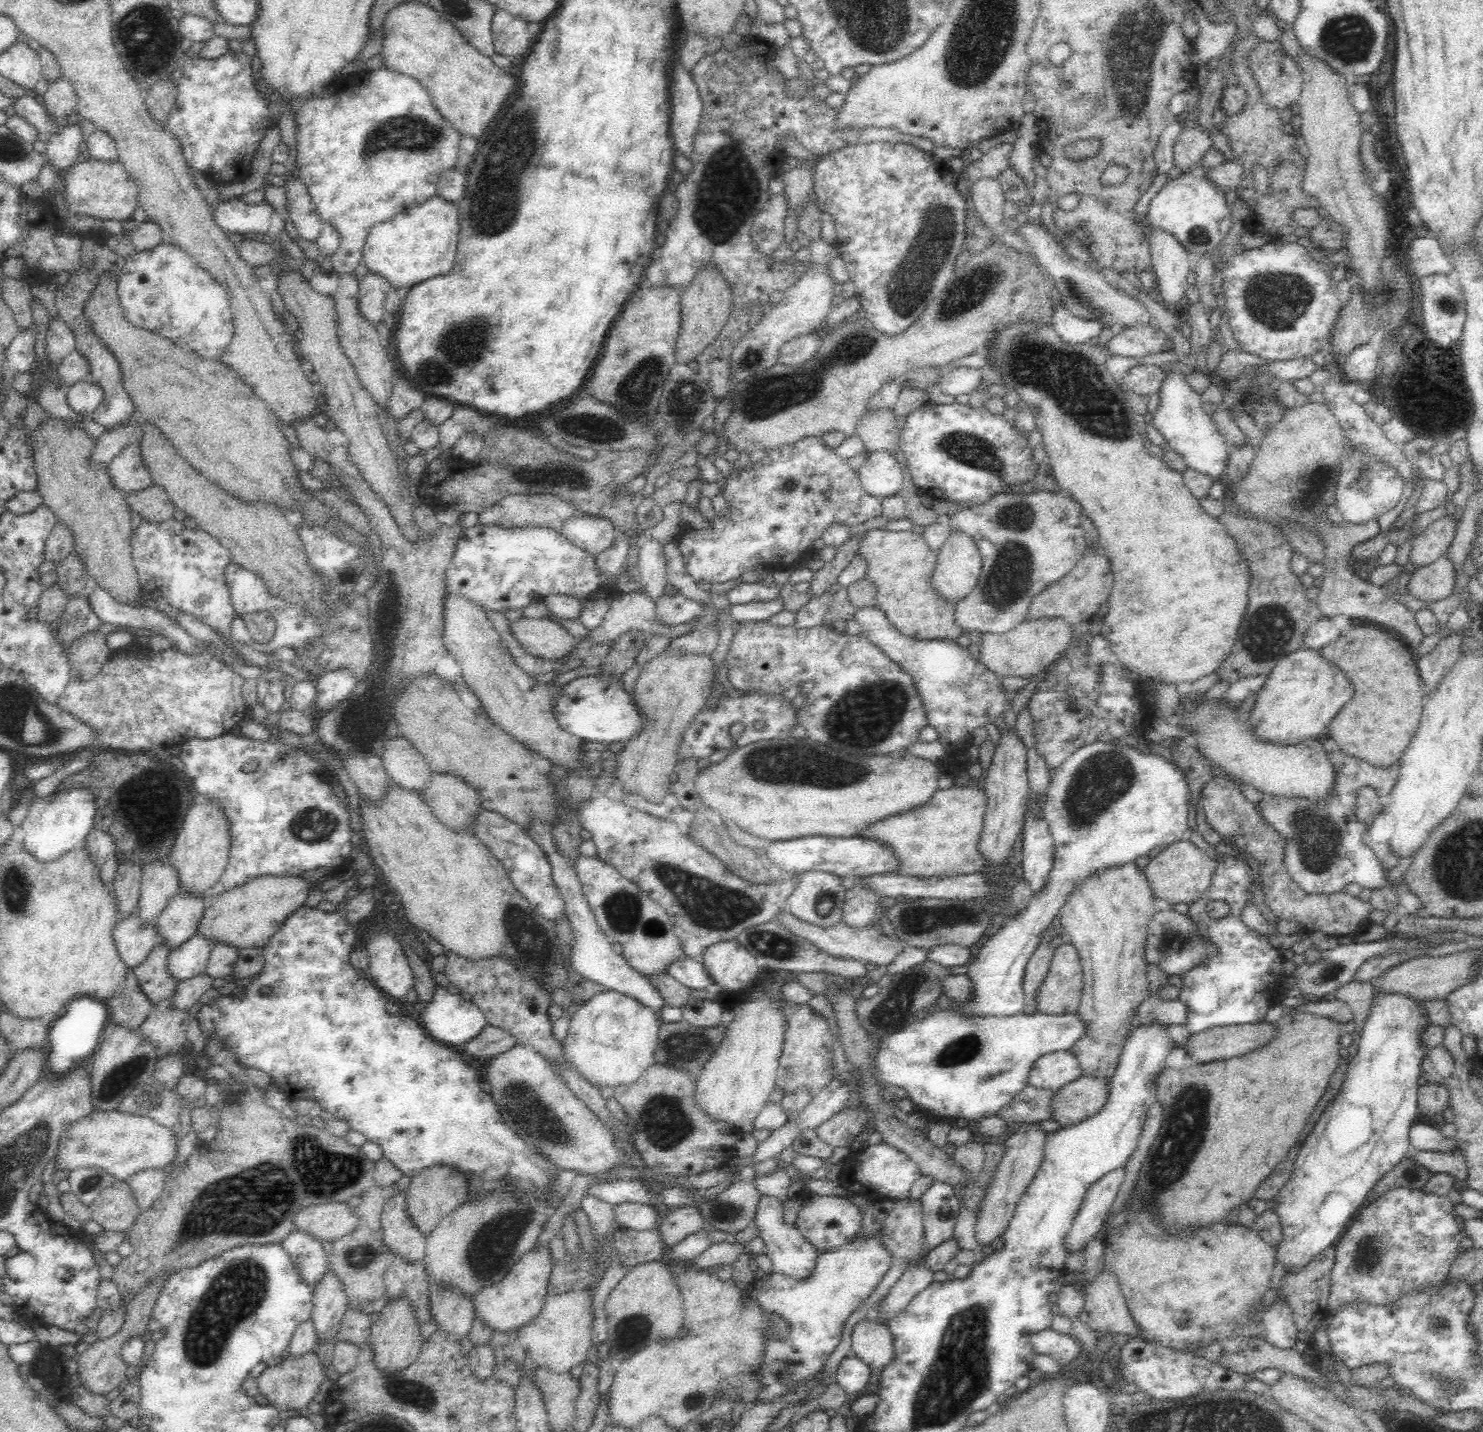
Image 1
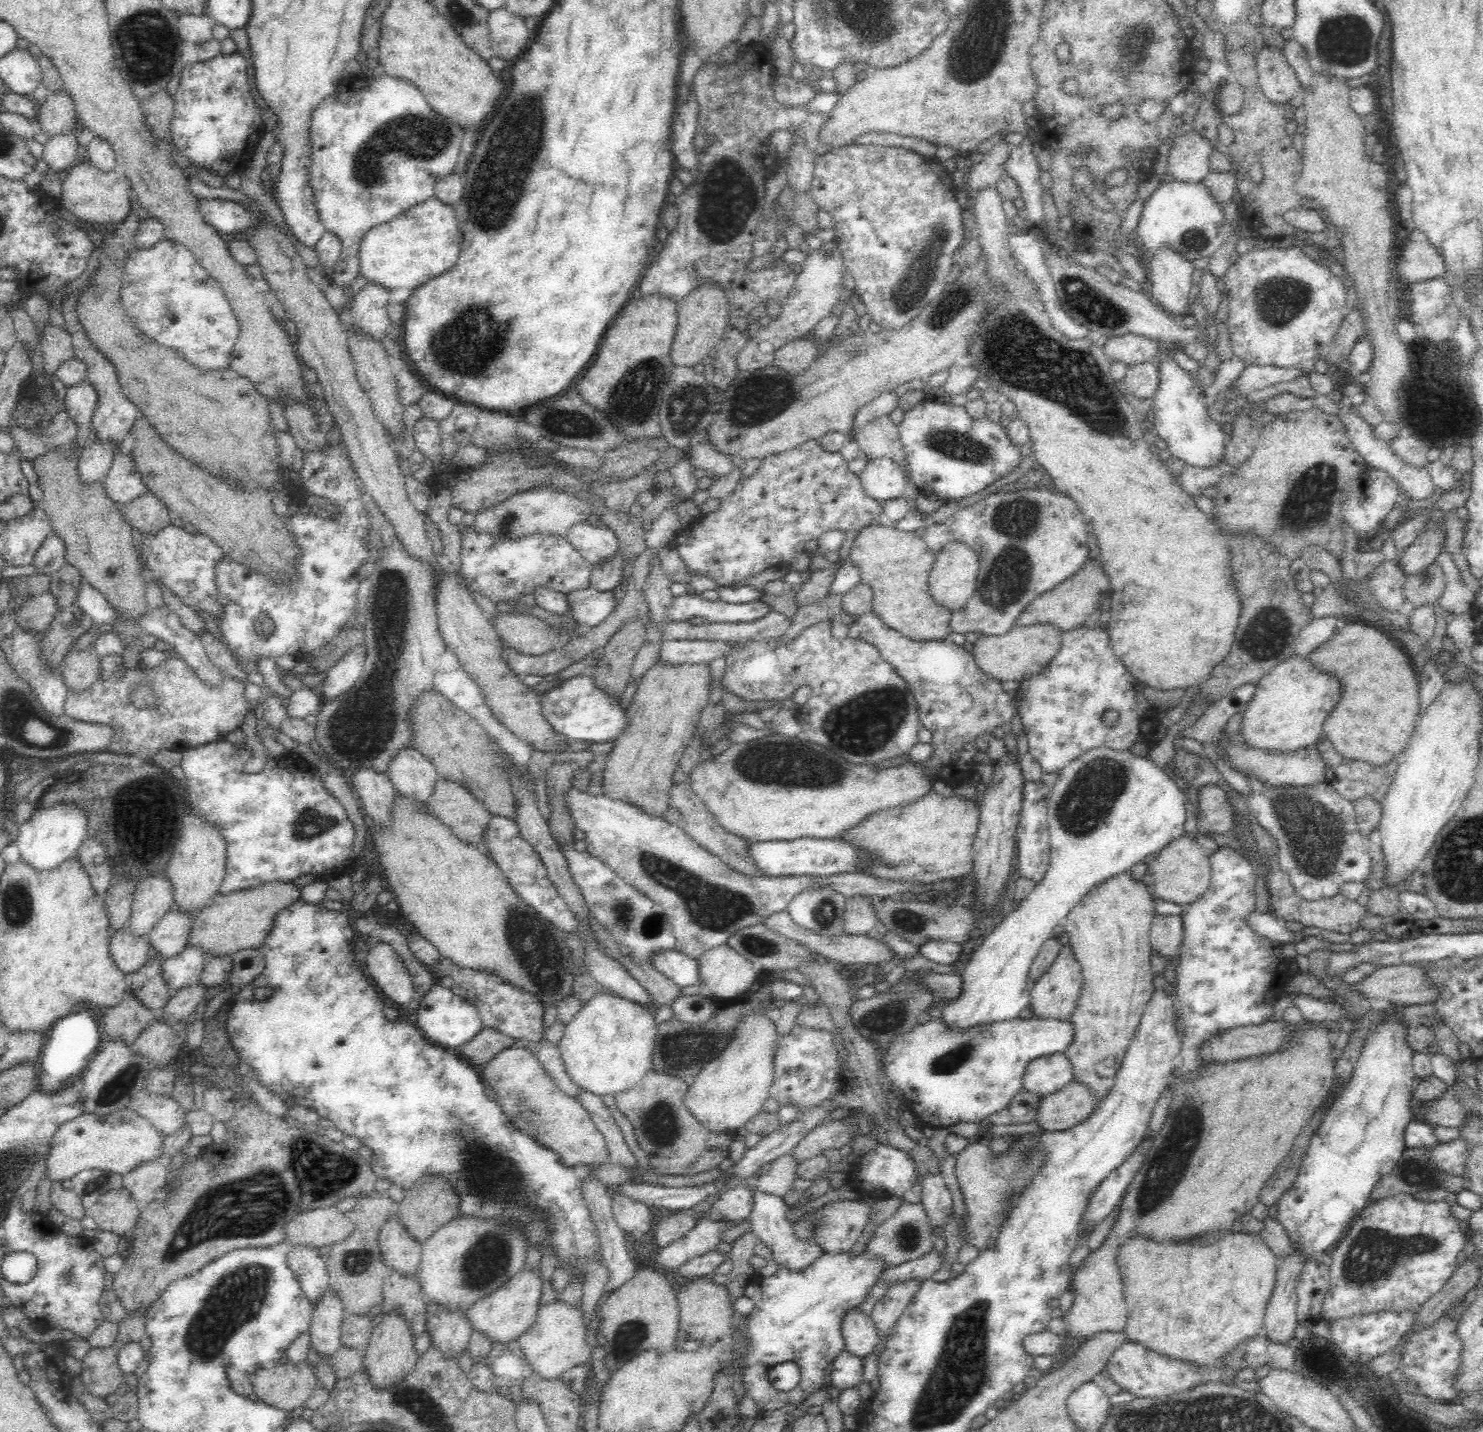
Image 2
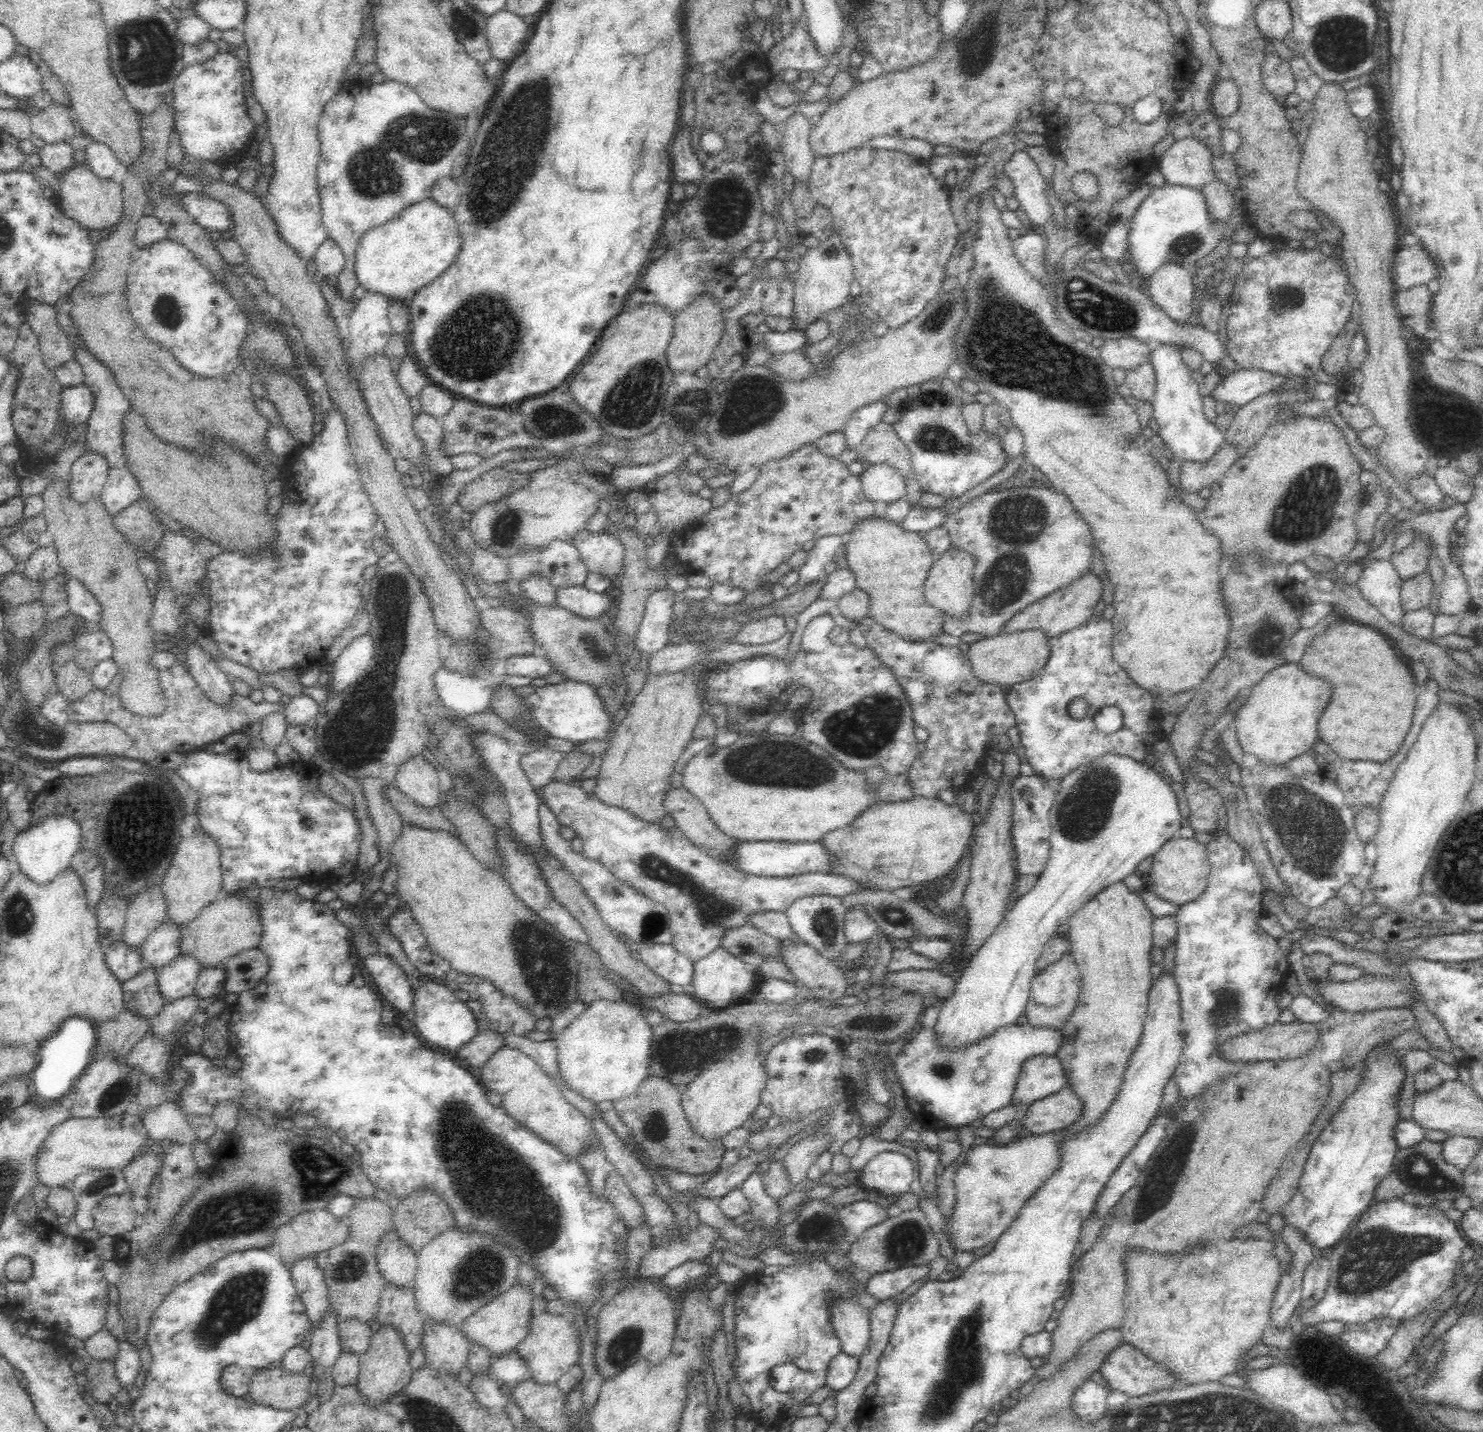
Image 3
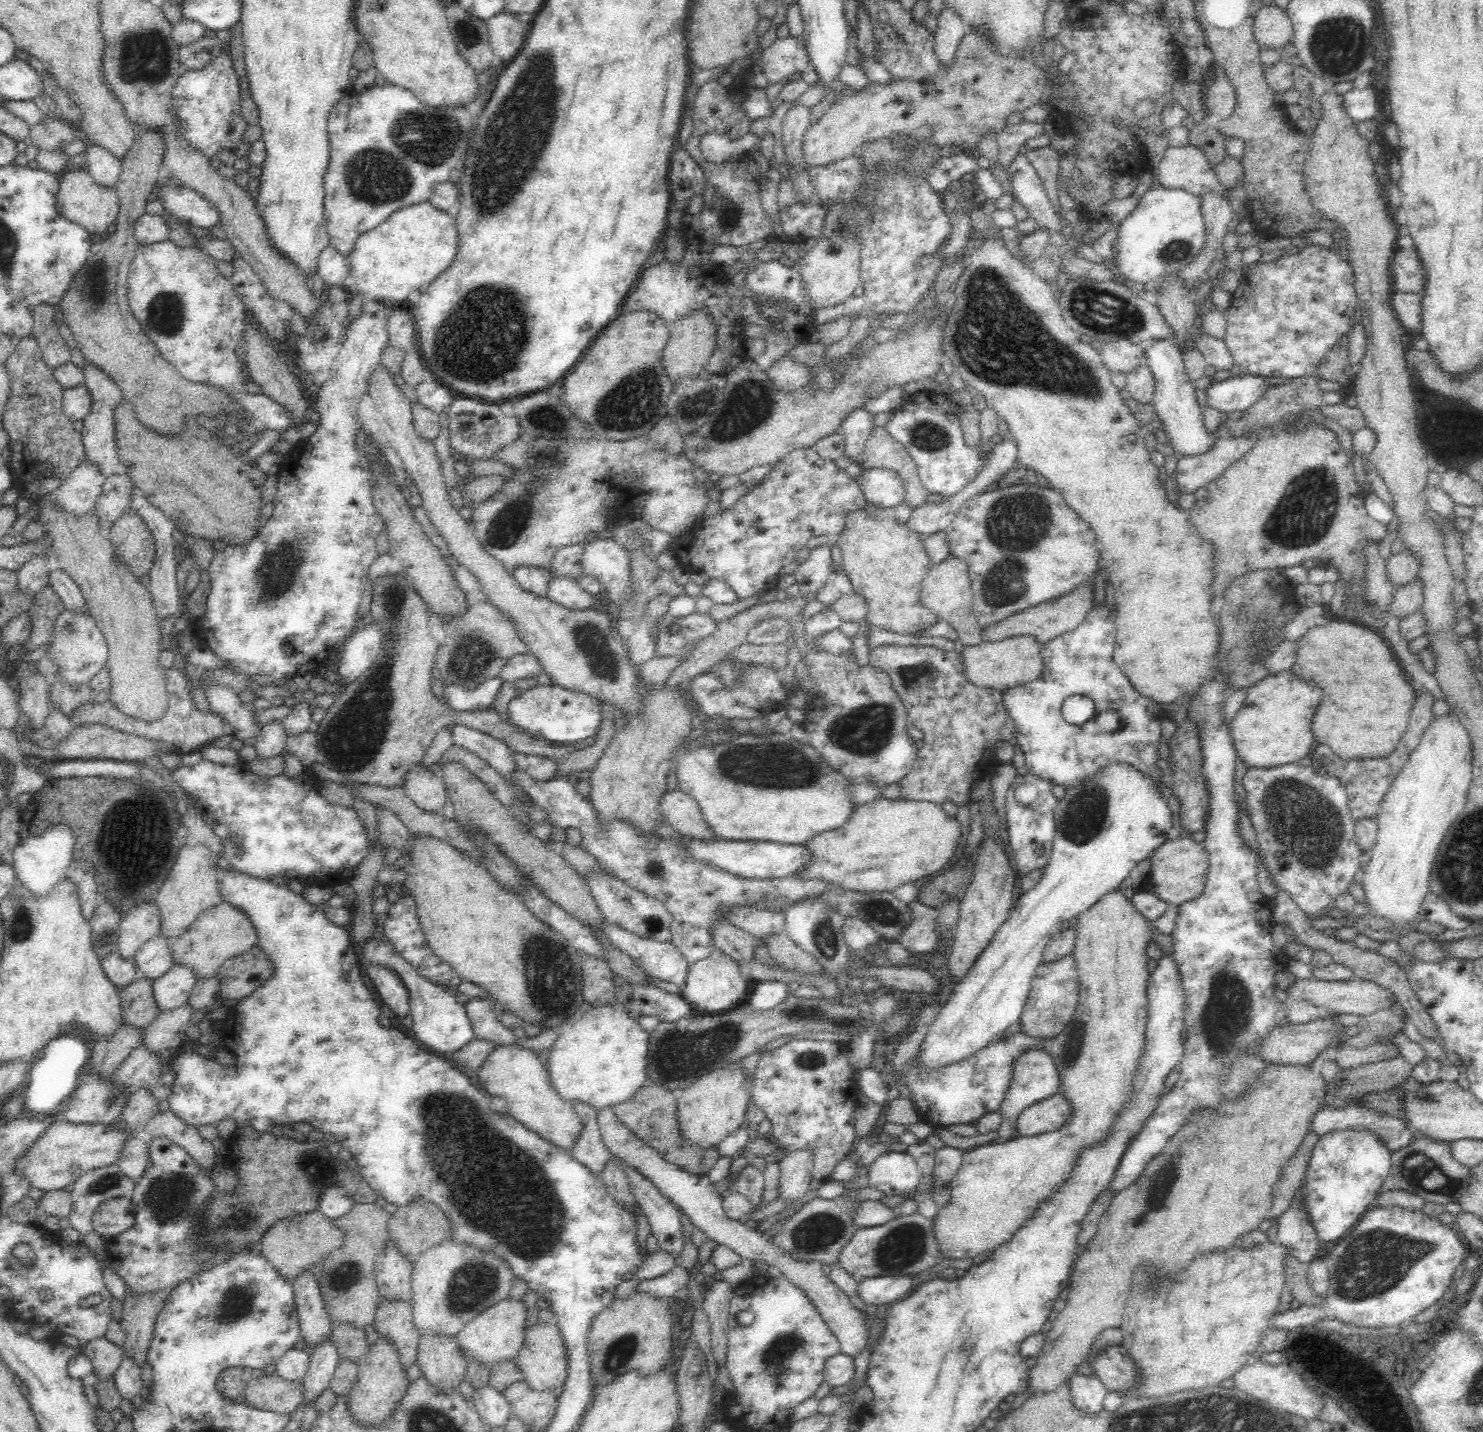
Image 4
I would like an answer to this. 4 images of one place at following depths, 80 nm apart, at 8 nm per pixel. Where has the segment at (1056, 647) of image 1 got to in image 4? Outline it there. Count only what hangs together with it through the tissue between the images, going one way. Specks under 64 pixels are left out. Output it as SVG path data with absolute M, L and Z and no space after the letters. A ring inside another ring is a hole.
M1030 635L1005 638L994 642L981 641L962 650L964 677L978 688L998 689L1003 692L1018 685L1028 684L1042 674L1041 644Z

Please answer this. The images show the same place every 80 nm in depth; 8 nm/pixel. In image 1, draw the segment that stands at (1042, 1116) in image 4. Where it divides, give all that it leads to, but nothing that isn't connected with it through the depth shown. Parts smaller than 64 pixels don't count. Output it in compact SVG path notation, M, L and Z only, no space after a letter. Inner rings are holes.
M1081 1075L1056 1090L1051 1101L1052 1119L1060 1128L1078 1124L1097 1114L1109 1100L1109 1078Z

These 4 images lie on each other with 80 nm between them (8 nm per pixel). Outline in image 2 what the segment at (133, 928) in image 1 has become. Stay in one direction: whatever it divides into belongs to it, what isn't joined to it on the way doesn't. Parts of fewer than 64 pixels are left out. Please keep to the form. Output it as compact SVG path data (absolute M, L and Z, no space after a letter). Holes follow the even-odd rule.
M126 927L112 936L108 949L110 949L117 968L125 976L140 970L146 961L155 956L148 937L136 937Z

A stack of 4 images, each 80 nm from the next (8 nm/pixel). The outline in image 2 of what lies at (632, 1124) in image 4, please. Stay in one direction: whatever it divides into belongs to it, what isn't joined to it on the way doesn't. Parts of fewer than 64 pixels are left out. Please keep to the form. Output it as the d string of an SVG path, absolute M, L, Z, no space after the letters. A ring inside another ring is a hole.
M650 1070L634 1088L614 1096L615 1109L629 1120L637 1143L650 1164L662 1175L686 1176L721 1167L732 1144L732 1130L710 1131L696 1121L685 1106L686 1090L688 1084L684 1079Z

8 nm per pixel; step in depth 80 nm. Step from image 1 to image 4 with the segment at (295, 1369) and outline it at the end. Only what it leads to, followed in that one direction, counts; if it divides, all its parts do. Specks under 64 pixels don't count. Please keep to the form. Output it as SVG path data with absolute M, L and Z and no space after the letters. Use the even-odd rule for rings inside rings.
M272 1373L251 1380L240 1402L270 1412L288 1415L302 1404L301 1381L286 1381Z

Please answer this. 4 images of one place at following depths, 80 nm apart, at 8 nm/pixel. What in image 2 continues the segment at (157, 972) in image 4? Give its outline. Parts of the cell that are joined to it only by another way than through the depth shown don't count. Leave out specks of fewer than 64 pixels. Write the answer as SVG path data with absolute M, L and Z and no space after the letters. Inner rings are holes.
M176 905L171 907L147 935L154 958L168 960L178 956L187 947L188 932L197 913L182 913Z

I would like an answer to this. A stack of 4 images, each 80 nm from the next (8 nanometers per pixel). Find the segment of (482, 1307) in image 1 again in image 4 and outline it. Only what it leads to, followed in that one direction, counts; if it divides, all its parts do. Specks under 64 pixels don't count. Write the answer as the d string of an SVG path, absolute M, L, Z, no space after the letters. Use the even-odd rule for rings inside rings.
M504 1299L466 1324L455 1338L466 1357L466 1364L476 1361L491 1368L496 1363L514 1361L524 1342L526 1314L522 1300Z

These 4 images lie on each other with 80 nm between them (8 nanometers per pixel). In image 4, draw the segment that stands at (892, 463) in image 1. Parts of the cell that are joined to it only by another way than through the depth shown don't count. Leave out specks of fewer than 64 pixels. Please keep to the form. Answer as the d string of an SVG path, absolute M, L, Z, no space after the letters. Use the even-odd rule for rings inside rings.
M878 467L866 469L858 482L869 504L882 509L894 509L903 504L906 485L893 470Z

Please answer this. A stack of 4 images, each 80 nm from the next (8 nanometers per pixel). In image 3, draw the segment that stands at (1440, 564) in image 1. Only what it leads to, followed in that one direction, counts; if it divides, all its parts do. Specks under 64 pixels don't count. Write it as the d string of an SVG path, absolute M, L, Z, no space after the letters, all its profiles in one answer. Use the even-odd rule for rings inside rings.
M1424 570L1405 580L1400 586L1400 607L1403 615L1426 607L1430 596L1432 596L1432 579L1428 571Z

